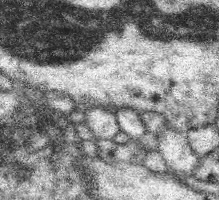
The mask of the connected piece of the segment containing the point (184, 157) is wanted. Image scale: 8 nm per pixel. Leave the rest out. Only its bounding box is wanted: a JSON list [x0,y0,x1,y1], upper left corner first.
[157,125,201,176]

